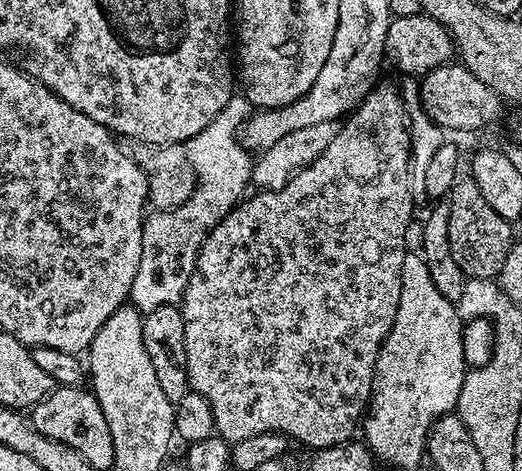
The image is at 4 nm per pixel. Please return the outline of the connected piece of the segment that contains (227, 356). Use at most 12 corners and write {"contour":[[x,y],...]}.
{"contour":[[402,94],[246,196],[184,297],[226,443],[343,445],[399,311]]}

